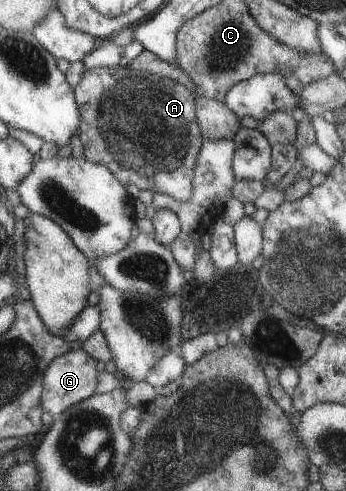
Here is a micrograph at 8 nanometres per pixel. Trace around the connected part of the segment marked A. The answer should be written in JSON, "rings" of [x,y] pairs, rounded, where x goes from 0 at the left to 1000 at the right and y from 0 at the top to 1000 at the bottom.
{"rings":[[[292,136],[254,143],[246,149],[240,163],[234,163],[214,181],[225,214],[234,218],[237,226],[231,265],[223,275],[240,291],[240,322],[269,328],[272,332],[292,332],[312,338],[361,379],[390,377],[405,385],[434,387],[445,395],[477,393],[480,397],[520,409],[543,409],[561,399],[561,350],[572,336],[572,318],[584,305],[592,281],[584,275],[584,265],[572,246],[566,230],[569,200],[558,185],[552,187],[540,175],[529,175],[529,171],[503,167],[488,159],[465,157],[419,145],[393,145],[373,136]]]}

